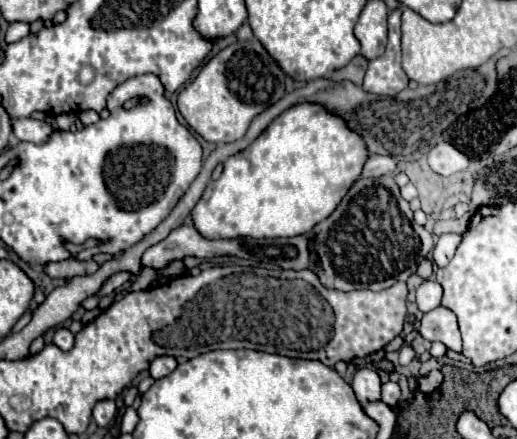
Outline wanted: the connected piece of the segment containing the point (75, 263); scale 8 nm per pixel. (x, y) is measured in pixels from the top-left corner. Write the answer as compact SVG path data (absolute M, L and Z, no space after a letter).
M62 260L62 262L48 262L44 264L44 272L52 278L64 278L70 280L78 274L92 274L98 270L96 262L82 262L82 260Z

